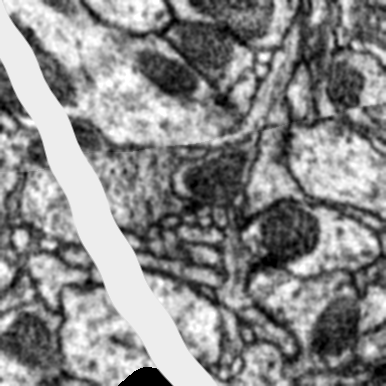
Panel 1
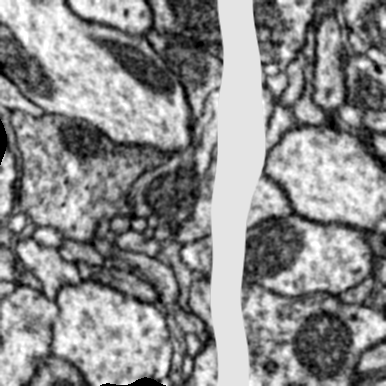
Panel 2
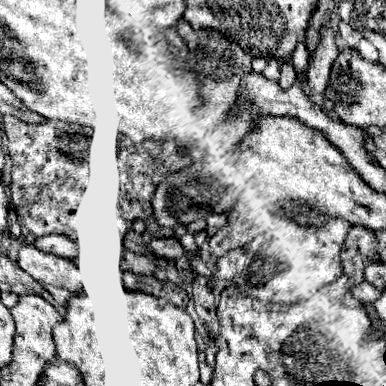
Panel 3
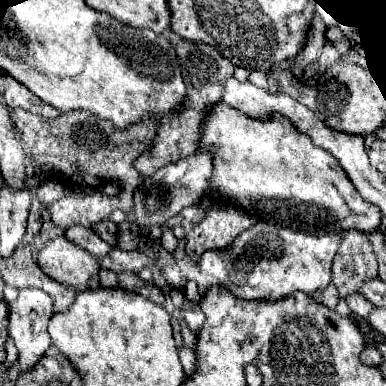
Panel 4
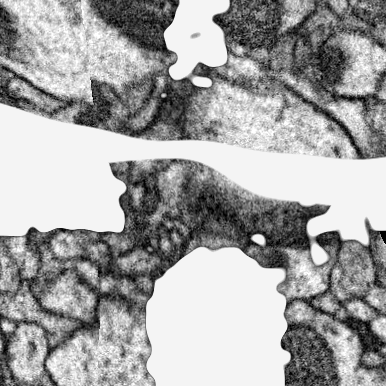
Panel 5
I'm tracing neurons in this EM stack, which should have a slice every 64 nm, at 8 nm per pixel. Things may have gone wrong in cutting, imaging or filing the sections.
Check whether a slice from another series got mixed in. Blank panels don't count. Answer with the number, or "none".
none

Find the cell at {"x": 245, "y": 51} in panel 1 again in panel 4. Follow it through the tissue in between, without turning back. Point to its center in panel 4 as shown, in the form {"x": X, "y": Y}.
{"x": 205, "y": 70}

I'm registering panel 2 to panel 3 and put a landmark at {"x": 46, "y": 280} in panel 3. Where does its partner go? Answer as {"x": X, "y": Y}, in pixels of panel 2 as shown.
{"x": 41, "y": 273}

